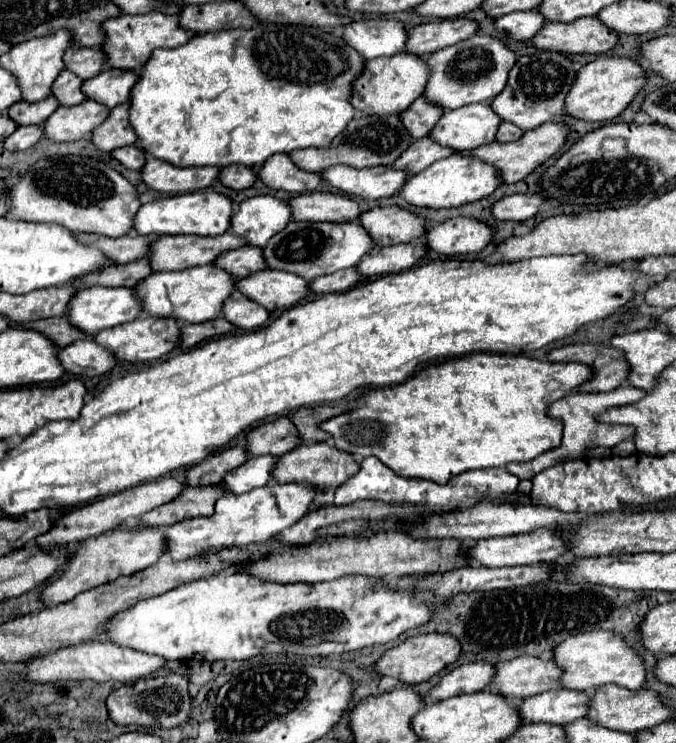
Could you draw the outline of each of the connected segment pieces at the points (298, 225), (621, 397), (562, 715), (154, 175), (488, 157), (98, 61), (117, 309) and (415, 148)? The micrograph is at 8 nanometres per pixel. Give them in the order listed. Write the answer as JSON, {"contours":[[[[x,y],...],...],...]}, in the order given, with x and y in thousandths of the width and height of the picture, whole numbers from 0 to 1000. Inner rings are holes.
{"contours":[[[[429,299],[420,310],[405,315],[402,323],[388,334],[393,358],[399,363],[420,363],[438,369],[450,377],[464,377],[479,369],[500,366],[506,361],[521,361],[530,350],[544,342],[553,328],[541,310],[527,299]]],[[[914,520],[911,525],[902,525],[902,528],[846,528],[828,538],[822,538],[811,557],[817,563],[828,563],[834,568],[834,590],[831,590],[831,600],[822,603],[822,606],[811,606],[805,611],[799,611],[799,616],[790,616],[784,622],[775,622],[775,624],[751,624],[749,633],[754,638],[763,638],[763,643],[769,646],[784,646],[790,638],[796,638],[799,633],[808,633],[820,624],[828,622],[828,616],[861,616],[864,614],[864,606],[870,603],[882,603],[882,600],[911,600],[914,595],[920,595],[923,590],[929,590],[929,576],[923,573],[902,573],[902,571],[891,571],[885,568],[885,560],[893,555],[893,552],[902,552],[902,549],[911,549],[911,546],[929,546],[929,544],[938,544],[944,541],[947,536],[953,536],[953,525],[941,525],[938,520]]],[[[814,929],[784,937],[766,948],[772,972],[805,972],[805,974],[837,974],[867,964],[870,937],[849,929]]],[[[219,210],[207,234],[210,234],[210,245],[231,258],[269,261],[269,258],[290,258],[308,253],[314,242],[322,240],[322,226],[320,223],[260,226],[249,218]]],[[[808,164],[808,167],[796,170],[793,175],[775,178],[772,186],[763,188],[763,191],[751,191],[751,194],[725,191],[722,197],[707,197],[704,202],[689,202],[689,205],[680,205],[680,207],[686,207],[686,210],[701,210],[701,213],[710,213],[710,215],[722,218],[725,223],[734,223],[734,231],[740,234],[740,242],[743,242],[746,248],[757,248],[757,245],[772,242],[772,240],[775,240],[778,234],[784,234],[793,223],[805,221],[814,210],[820,210],[822,205],[828,205],[828,197],[834,194],[837,180],[840,180],[840,172],[837,172],[834,167]]],[[[101,65],[95,70],[95,89],[115,105],[127,108],[154,92],[154,73],[145,65]]],[[[136,385],[127,390],[112,393],[104,406],[101,406],[101,417],[95,423],[101,428],[101,433],[107,433],[107,439],[112,439],[112,444],[139,452],[148,444],[183,436],[183,433],[195,433],[207,425],[207,412],[195,398],[195,388],[148,388],[148,385]]],[[[621,186],[609,191],[609,197],[598,207],[592,207],[592,213],[586,215],[586,226],[615,234],[630,229],[645,215],[663,213],[666,207],[669,207],[669,199],[657,199],[636,186]]]]}

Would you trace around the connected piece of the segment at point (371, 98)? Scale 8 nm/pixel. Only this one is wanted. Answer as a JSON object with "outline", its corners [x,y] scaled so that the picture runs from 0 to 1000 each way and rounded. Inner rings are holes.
{"outline":[[[592,70],[583,75],[541,81],[538,94],[521,110],[518,137],[521,137],[524,148],[536,151],[536,153],[556,153],[556,156],[592,153],[615,132],[624,129],[630,108],[633,108],[633,89],[627,86],[624,78],[615,78],[612,73]]]}

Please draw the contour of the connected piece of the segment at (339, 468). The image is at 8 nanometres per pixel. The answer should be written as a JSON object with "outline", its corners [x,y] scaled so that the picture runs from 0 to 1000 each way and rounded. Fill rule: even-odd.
{"outline":[[[467,595],[467,598],[447,598],[438,606],[420,611],[408,622],[408,633],[402,635],[405,649],[459,649],[462,654],[473,654],[473,659],[497,657],[506,649],[512,649],[521,638],[533,633],[533,624],[524,619],[521,611],[497,606],[485,595]]]}

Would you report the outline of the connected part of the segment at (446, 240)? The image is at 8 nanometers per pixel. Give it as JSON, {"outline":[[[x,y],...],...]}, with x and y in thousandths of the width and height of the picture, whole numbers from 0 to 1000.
{"outline":[[[669,293],[630,310],[627,323],[636,339],[651,345],[675,345],[710,339],[728,323],[728,307],[701,293]]]}

